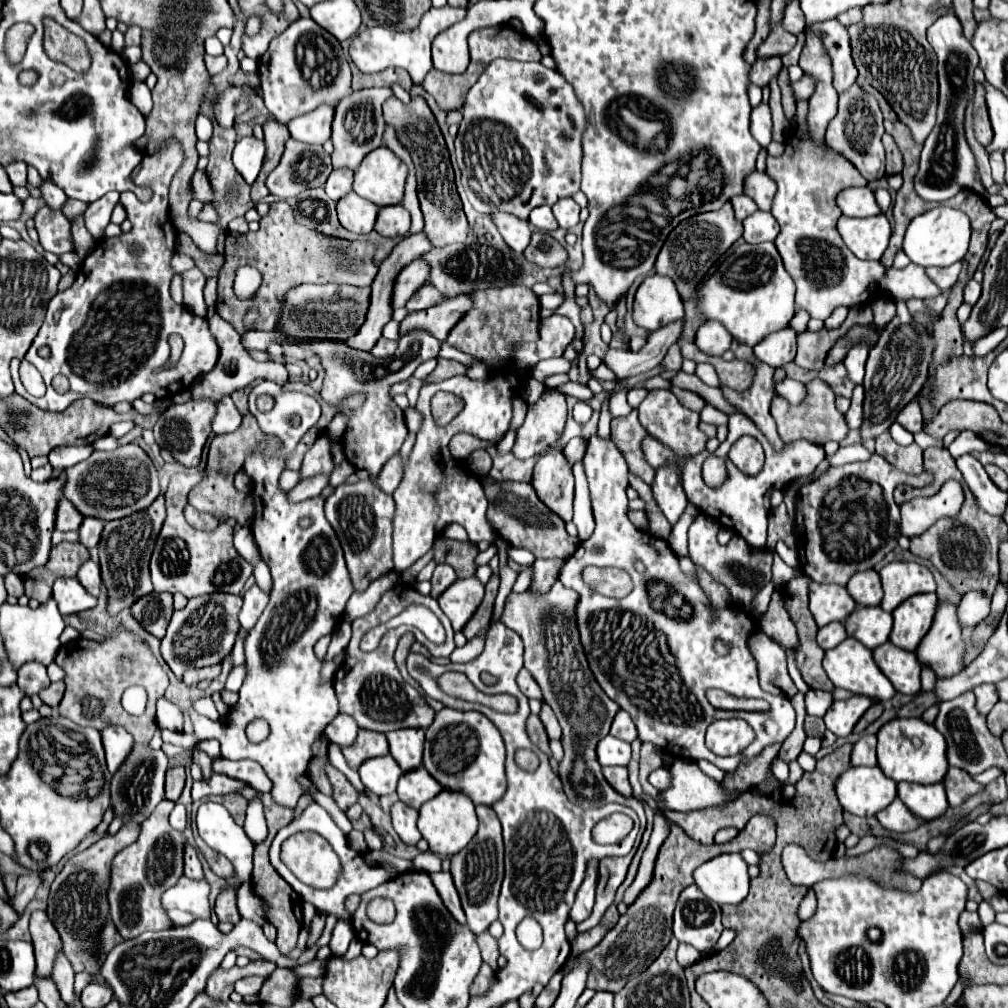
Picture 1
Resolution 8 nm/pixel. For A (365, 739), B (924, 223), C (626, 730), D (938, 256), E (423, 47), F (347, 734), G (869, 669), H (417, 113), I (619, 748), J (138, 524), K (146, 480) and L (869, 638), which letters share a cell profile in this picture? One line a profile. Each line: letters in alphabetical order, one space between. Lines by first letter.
A
B D
C
E
F
G
H
I
J
K
L

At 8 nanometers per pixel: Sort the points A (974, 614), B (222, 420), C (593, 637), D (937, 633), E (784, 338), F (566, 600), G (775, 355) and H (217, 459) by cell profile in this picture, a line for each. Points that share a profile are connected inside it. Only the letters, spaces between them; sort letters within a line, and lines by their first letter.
A
B
C
D
E G
F
H

